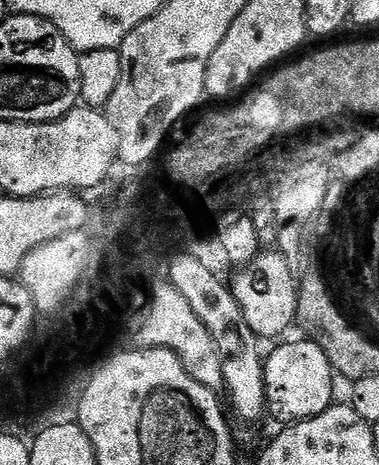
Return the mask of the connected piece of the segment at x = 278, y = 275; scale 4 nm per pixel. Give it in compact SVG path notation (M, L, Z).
M264 250L252 260L251 264L241 267L237 276L230 280L230 287L238 306L242 306L242 314L254 330L254 334L265 341L275 341L291 324L297 323L298 310L297 273L292 273L288 265L289 257L280 250Z

